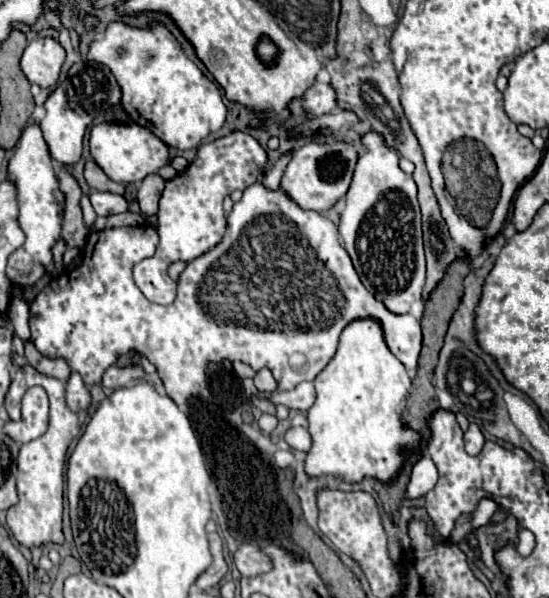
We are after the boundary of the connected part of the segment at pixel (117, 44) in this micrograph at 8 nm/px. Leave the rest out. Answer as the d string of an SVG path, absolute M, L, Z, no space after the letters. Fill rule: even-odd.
M120 20L112 22L106 36L92 42L88 58L100 60L112 70L122 88L122 106L130 118L160 134L160 140L172 148L198 148L198 144L210 132L220 130L226 120L226 106L218 86L186 58L180 44L162 26L138 30L122 24Z

